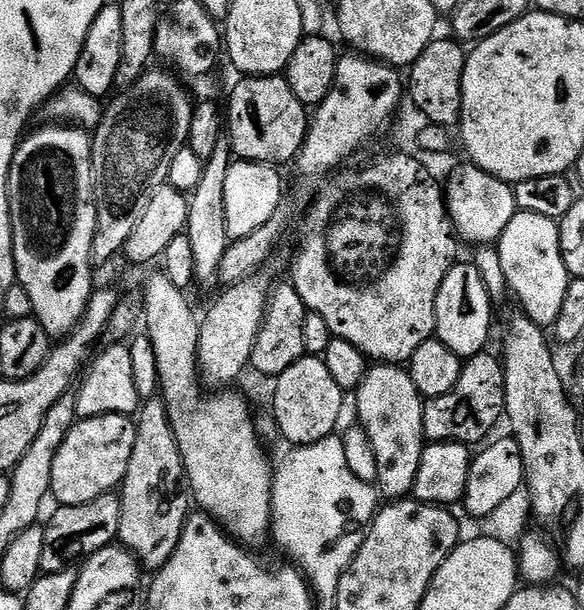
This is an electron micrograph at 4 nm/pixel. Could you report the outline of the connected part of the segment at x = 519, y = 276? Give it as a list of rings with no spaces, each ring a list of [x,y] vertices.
[[[517,211],[516,217],[506,226],[498,241],[502,258],[502,274],[506,274],[509,293],[514,297],[525,316],[541,326],[555,325],[562,311],[560,300],[560,225],[542,214]]]

